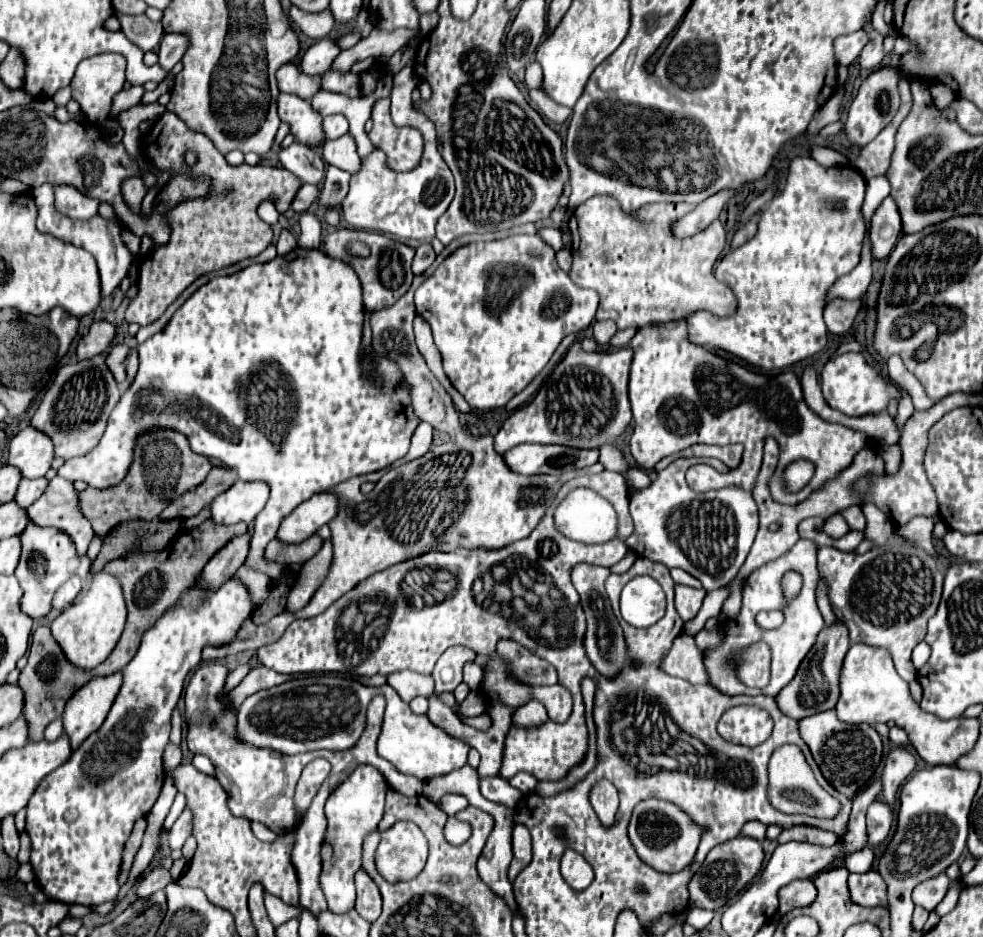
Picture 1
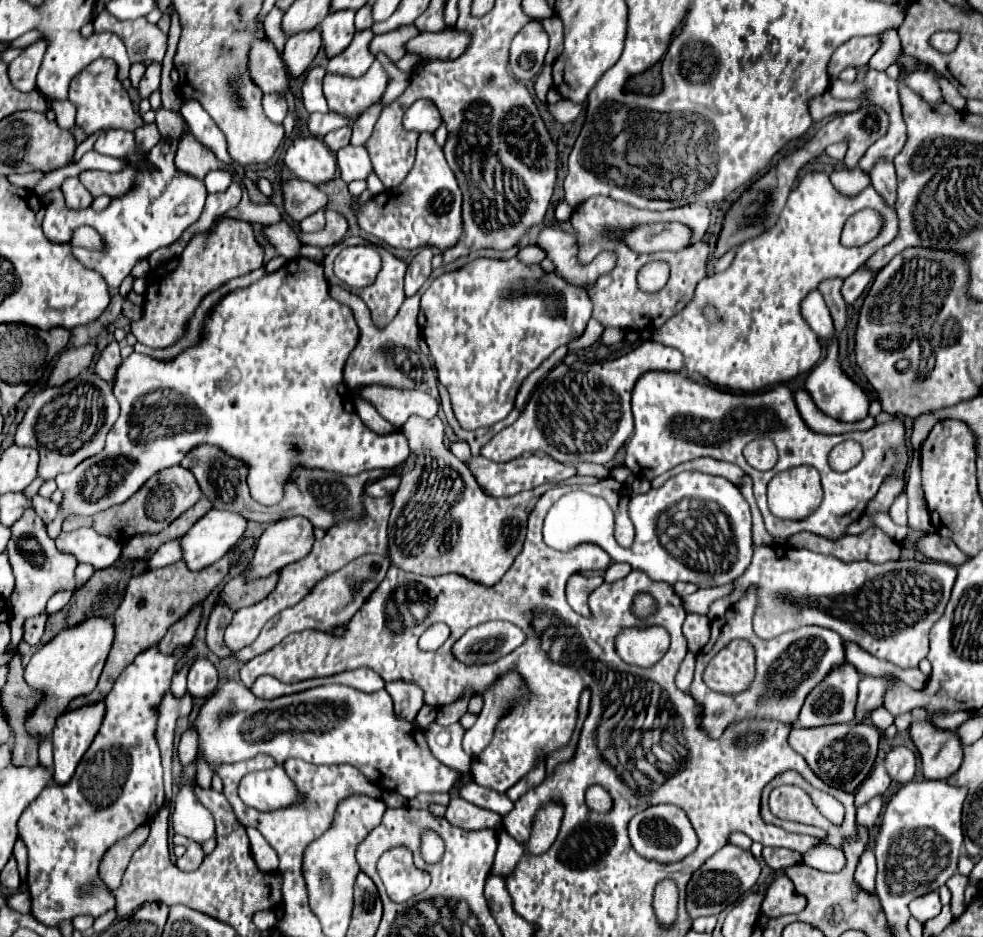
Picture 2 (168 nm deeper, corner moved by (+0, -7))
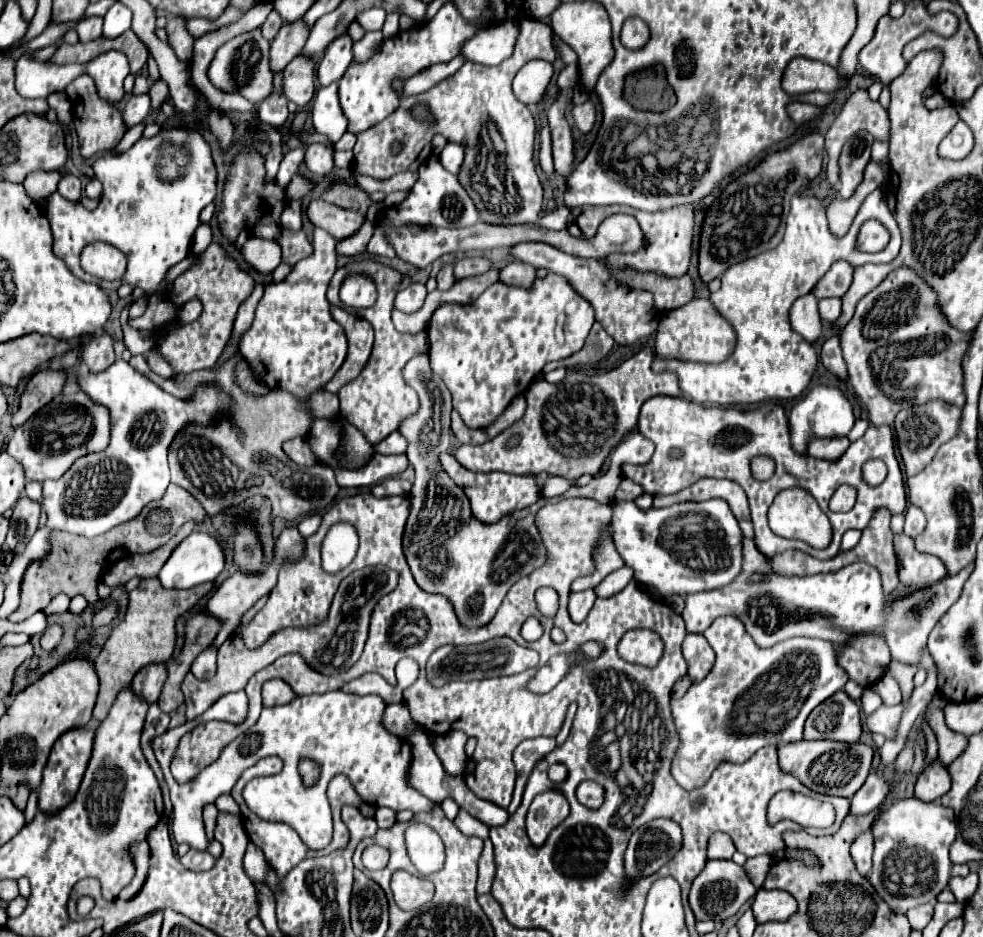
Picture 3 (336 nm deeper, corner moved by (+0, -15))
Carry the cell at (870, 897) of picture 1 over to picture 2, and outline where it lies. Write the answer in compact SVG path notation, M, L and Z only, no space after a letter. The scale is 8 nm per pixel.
M866 850L860 856L854 880L864 892L868 892L868 894L876 892L876 858L874 858L872 850Z

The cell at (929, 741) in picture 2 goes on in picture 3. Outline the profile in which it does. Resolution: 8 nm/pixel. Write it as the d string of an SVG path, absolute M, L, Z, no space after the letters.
M938 760L918 776L914 796L924 802L934 802L940 796L944 796L950 790L950 774L946 772L946 766L942 766Z

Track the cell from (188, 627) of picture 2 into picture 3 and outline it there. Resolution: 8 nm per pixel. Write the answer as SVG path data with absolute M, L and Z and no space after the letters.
M150 664L150 668L142 668L142 672L138 672L138 676L134 678L132 692L138 698L152 704L152 702L158 700L164 680L166 680L164 664Z

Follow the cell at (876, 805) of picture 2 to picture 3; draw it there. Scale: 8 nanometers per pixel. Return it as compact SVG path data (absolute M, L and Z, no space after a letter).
M874 770L868 774L866 784L852 796L850 800L850 812L854 814L866 814L872 812L888 794L890 786L884 776L878 776Z

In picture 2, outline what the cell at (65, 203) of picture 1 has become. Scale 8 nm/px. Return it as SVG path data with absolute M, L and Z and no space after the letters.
M66 178L60 190L62 190L62 194L66 198L66 206L70 210L86 210L94 200L90 196L90 192L86 192L86 188L80 184L78 178Z

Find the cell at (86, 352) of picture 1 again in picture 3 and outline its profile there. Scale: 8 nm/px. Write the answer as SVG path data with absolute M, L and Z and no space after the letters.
M40 370L34 372L26 390L20 394L20 404L16 414L12 416L12 426L22 426L32 414L36 414L42 406L46 406L56 394L60 394L66 382L64 372L58 370Z

